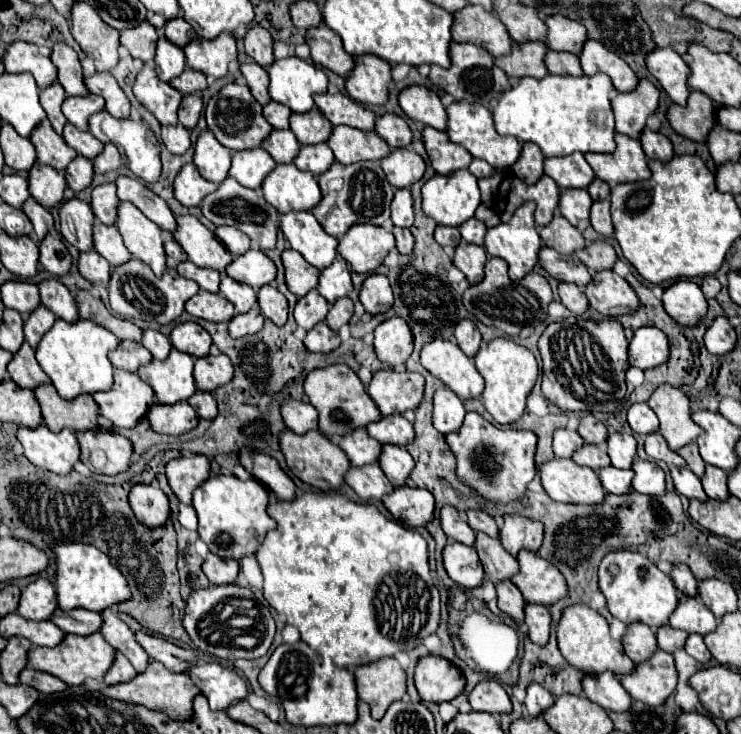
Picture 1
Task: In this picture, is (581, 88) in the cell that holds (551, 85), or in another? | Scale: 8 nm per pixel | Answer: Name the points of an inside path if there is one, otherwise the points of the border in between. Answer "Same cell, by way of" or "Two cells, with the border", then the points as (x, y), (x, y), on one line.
Same cell, by way of (560, 95)

